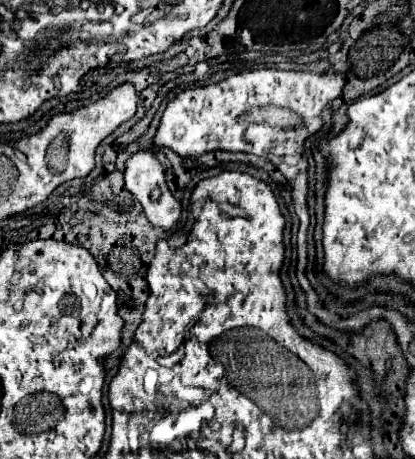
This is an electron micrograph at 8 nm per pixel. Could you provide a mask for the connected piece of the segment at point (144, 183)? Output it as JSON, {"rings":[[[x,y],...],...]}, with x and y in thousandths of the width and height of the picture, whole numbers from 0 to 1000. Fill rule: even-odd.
{"rings":[[[342,325],[328,329],[308,342],[304,351],[304,373],[299,373],[299,390],[304,390],[304,412],[337,438],[337,447],[347,451],[347,464],[357,473],[357,481],[371,495],[390,495],[390,499],[410,499],[424,490],[424,481],[434,477],[434,442],[414,429],[410,412],[400,407],[395,394],[395,373],[390,359],[381,351],[381,342],[371,333],[361,333],[361,325]]]}

